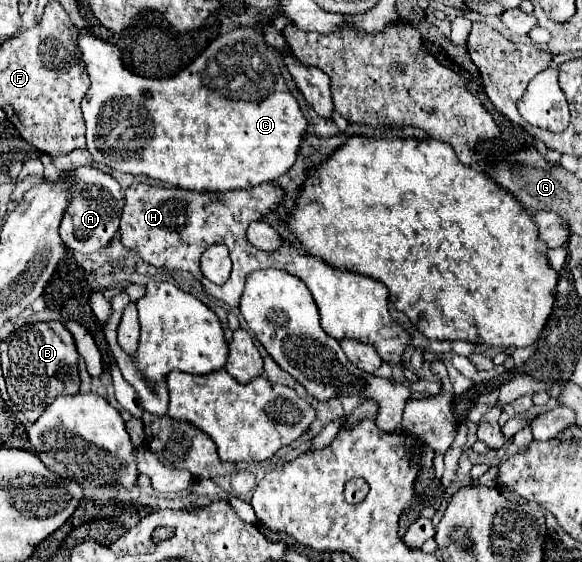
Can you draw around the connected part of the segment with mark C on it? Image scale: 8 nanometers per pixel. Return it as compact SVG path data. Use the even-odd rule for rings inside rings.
M273 17L255 27L235 27L225 35L219 35L191 65L167 79L147 79L131 73L123 67L117 47L99 41L89 31L81 33L79 51L91 79L81 109L87 125L87 151L93 161L121 173L147 175L191 191L249 189L265 181L275 181L287 173L307 135L307 119L281 75L277 57L267 49L263 29L269 21L273 21ZM233 77L243 77L251 83L247 83L249 87L243 87L245 83L233 83Z

